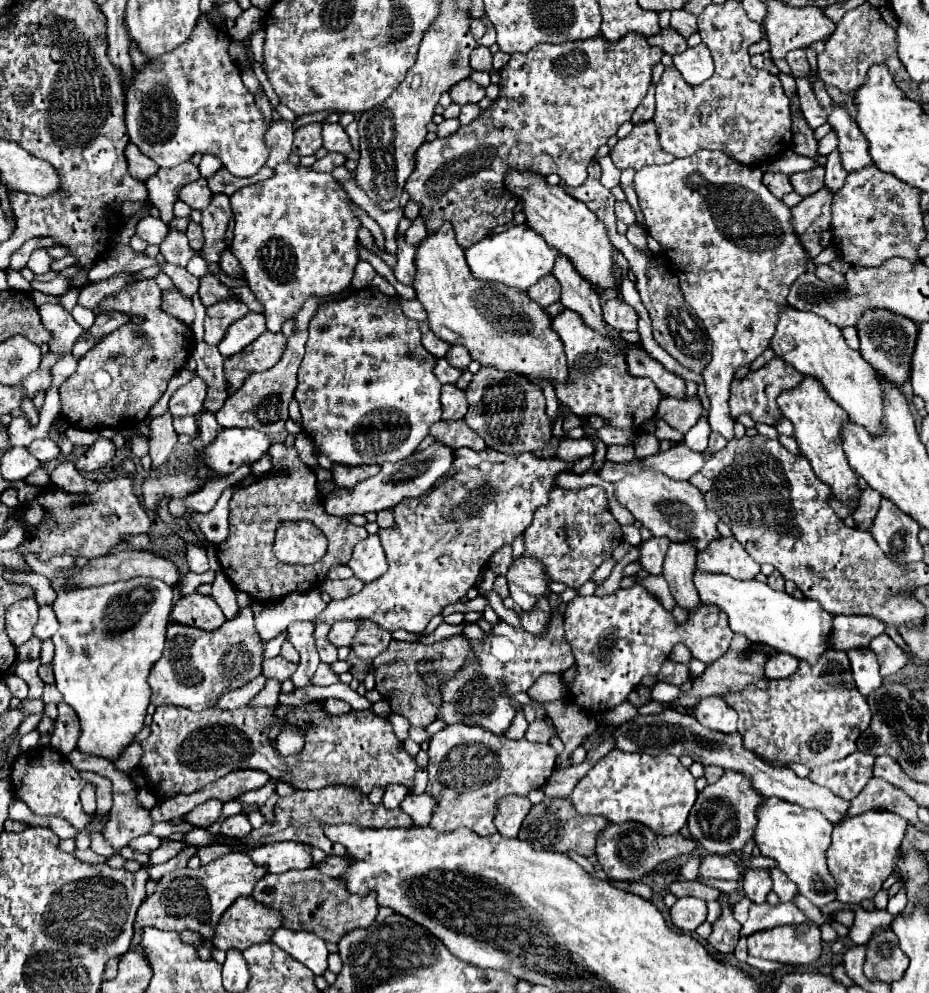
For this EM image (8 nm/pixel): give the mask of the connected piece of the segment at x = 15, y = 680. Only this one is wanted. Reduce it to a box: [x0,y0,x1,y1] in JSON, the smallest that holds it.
[6,674,28,700]

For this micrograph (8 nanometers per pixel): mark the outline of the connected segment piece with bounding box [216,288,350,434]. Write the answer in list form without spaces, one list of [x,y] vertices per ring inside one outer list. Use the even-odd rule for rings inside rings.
[[[346,288],[346,290],[342,290],[338,294],[330,294],[330,296],[310,296],[304,302],[300,312],[294,316],[296,330],[292,336],[288,336],[288,344],[286,344],[282,358],[270,370],[256,372],[256,374],[248,376],[244,380],[244,384],[232,396],[228,396],[224,406],[216,412],[216,418],[222,428],[254,428],[264,434],[280,434],[284,430],[286,420],[288,420],[288,404],[290,404],[290,400],[294,396],[294,388],[298,384],[296,372],[298,372],[298,366],[304,356],[304,344],[308,338],[308,324],[314,318],[314,314],[318,312],[318,308],[322,306],[322,300],[324,300],[324,304],[334,302],[334,300],[342,300],[342,298],[346,298],[348,292],[350,290]]]

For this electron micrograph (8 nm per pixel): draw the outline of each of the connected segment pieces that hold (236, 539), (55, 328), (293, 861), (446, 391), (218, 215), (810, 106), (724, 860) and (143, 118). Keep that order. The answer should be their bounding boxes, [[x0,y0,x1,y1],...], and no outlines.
[[218,444,368,600],[38,304,84,358],[250,840,314,874],[442,384,468,420],[202,194,232,262],[796,78,828,128],[700,854,740,880],[126,16,268,176]]

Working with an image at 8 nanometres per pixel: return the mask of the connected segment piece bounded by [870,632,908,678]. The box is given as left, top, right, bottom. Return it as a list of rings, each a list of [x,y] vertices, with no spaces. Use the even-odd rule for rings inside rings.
[[[884,632],[880,636],[876,636],[872,642],[870,642],[870,648],[872,652],[876,652],[878,656],[878,662],[880,662],[880,674],[886,678],[890,674],[896,674],[900,668],[906,666],[908,662],[908,656],[906,652],[894,644],[894,640]]]

